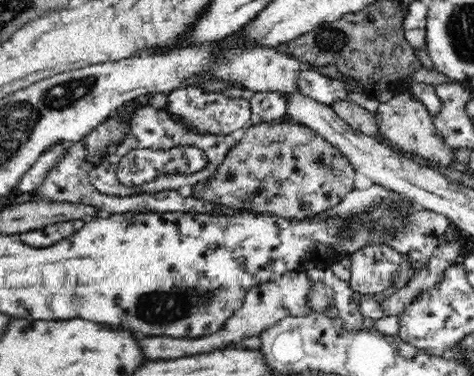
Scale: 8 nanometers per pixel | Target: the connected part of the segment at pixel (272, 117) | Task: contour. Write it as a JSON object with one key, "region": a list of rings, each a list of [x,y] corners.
{"region":[[[272,91],[255,92],[249,101],[251,121],[247,126],[260,124],[260,122],[276,121],[287,115],[286,97],[282,93]]]}

